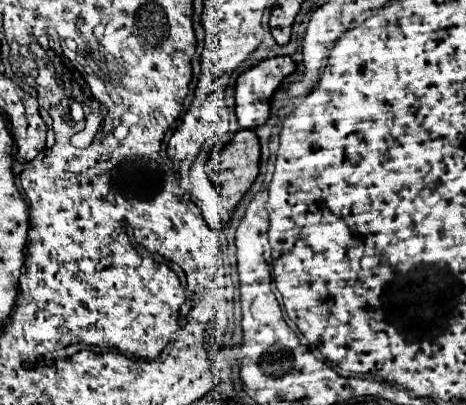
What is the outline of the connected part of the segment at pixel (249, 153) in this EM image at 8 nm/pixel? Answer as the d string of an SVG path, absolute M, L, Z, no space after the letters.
M252 129L248 131L248 135L244 135L244 131L238 131L232 143L236 143L238 153L230 153L230 145L226 145L220 161L222 172L212 172L209 175L218 192L226 193L224 209L236 209L260 173L260 143L256 133Z

